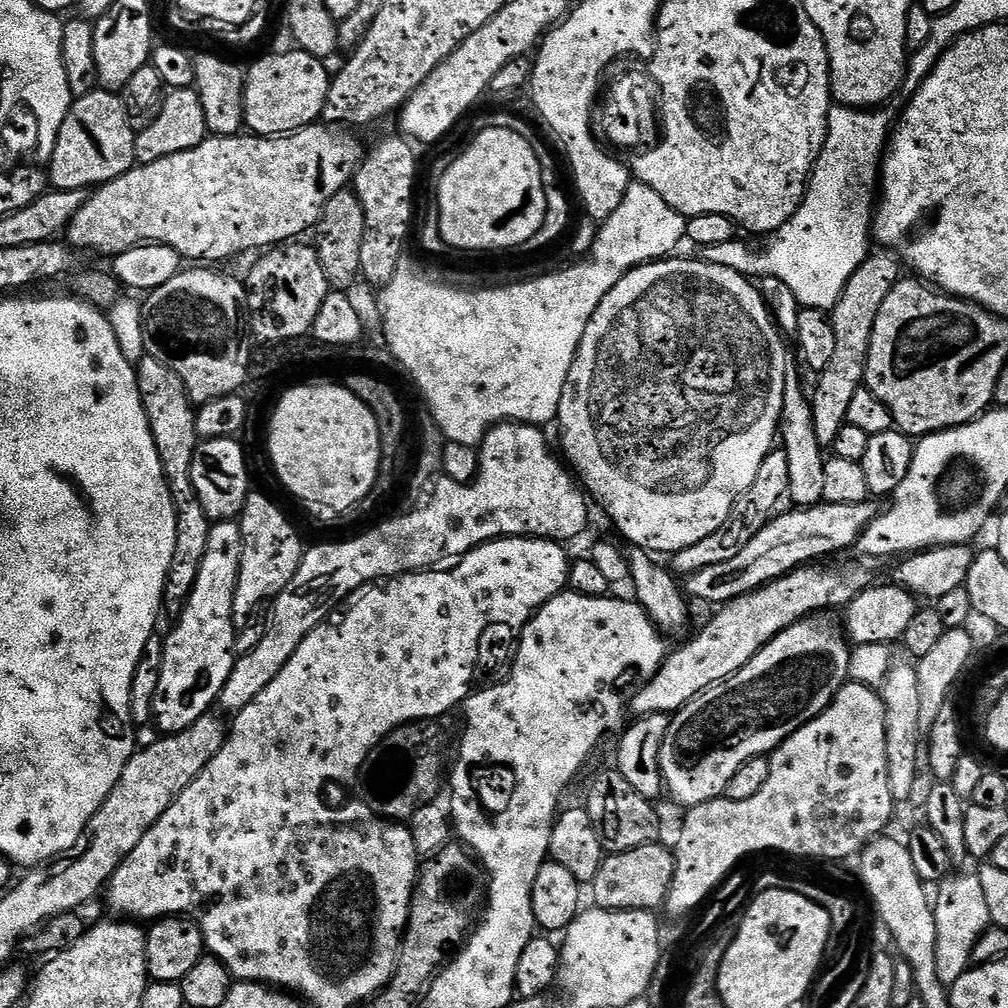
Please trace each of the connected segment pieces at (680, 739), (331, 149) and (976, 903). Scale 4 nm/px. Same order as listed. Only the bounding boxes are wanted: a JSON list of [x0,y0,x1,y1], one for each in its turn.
[[660,614,852,809],[66,122,362,262],[934,875,992,986]]

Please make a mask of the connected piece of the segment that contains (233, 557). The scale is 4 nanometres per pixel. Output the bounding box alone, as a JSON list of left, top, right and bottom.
[152,520,241,733]

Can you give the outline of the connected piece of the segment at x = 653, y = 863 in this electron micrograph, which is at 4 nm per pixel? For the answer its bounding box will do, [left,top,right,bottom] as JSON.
[591,842,676,912]

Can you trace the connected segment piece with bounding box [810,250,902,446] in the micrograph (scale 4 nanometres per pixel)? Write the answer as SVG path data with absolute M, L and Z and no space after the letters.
M876 250L869 254L853 276L846 282L841 297L832 310L835 349L830 366L819 373L816 389L811 389L812 413L814 414L814 434L818 434L818 442L822 446L835 445L838 430L848 423L848 411L854 394L864 382L864 371L870 350L870 338L874 330L874 318L878 318L878 310L882 310L882 302L886 302L886 294L894 290L894 286L902 279L902 264L896 260L891 251Z

